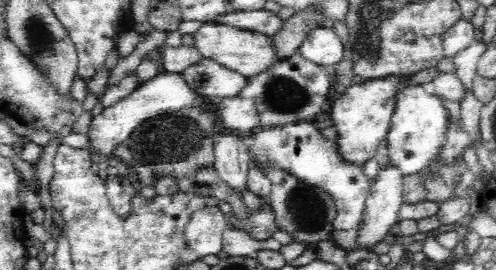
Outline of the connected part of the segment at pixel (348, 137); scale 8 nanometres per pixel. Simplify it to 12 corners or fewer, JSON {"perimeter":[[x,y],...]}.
{"perimeter":[[401,77],[343,90],[336,155],[363,170],[388,136]]}

